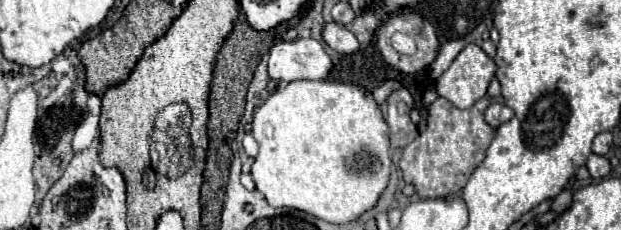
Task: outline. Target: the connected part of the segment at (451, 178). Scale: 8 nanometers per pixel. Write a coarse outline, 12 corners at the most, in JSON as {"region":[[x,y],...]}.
{"region":[[437,97],[401,155],[419,197],[459,195],[495,129],[489,99]]}

